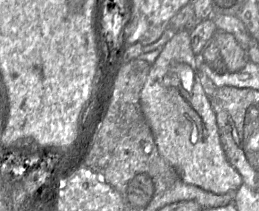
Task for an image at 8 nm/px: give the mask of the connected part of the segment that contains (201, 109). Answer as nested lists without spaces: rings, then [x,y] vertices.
[[[189,31],[172,33],[150,65],[140,92],[143,116],[160,155],[185,183],[215,194],[236,191],[243,179],[229,163],[222,148],[216,115],[200,82],[197,56],[191,48]]]

